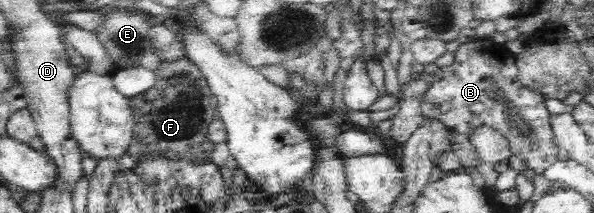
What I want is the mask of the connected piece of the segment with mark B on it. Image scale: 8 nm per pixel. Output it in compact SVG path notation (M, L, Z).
M491 37L461 44L454 52L453 63L431 74L421 111L423 116L440 119L459 134L469 135L480 125L495 128L509 141L514 156L521 158L535 174L543 175L547 167L559 163L558 145L549 121L551 113L543 94L517 82L515 57L506 44L497 44Z

